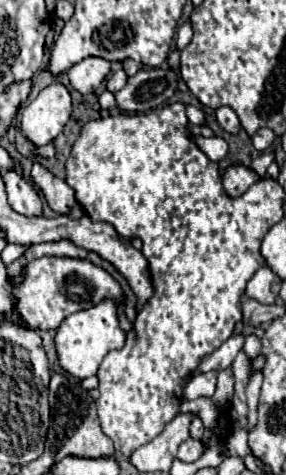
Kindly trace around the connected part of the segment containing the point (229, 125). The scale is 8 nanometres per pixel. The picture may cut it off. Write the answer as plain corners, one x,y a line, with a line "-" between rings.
226,105
216,107
216,119
218,119
218,123
220,123
220,127
222,127
224,131
238,133
238,129
240,129
240,121
238,121
238,115
234,113
232,107
226,107

